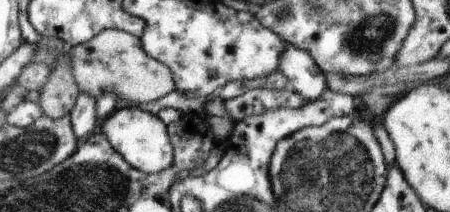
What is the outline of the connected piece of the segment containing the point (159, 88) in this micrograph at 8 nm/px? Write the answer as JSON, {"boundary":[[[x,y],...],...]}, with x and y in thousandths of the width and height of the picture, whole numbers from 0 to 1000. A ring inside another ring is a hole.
{"boundary":[[[227,142],[196,198],[173,208],[164,226],[147,226],[133,264],[160,274],[156,340],[173,434],[209,472],[218,472],[231,443],[253,443],[262,472],[258,500],[289,509],[347,481],[387,425],[382,340],[316,236],[307,170],[293,170],[271,142]]]}

